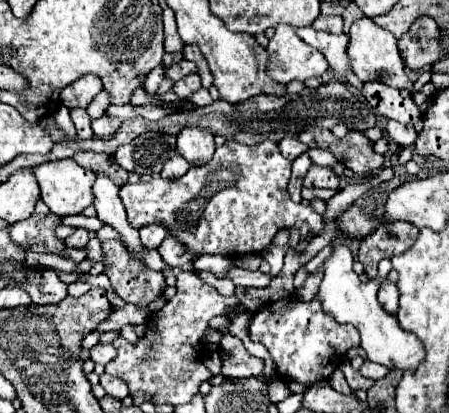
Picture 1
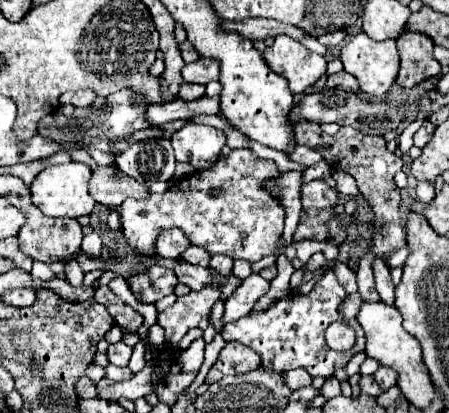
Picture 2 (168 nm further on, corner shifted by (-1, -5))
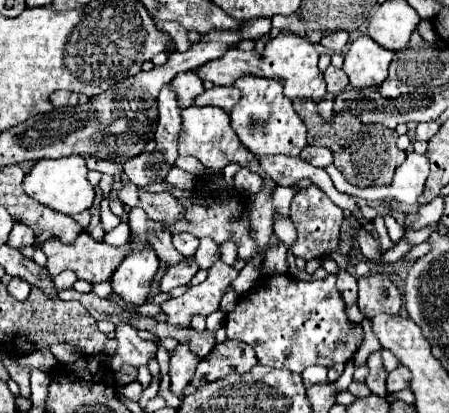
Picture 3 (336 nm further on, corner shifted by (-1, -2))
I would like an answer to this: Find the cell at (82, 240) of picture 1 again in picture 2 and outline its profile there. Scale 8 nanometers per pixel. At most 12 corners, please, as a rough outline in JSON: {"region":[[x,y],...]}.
{"region":[[74,258],[66,262],[66,280],[80,286],[82,266]]}

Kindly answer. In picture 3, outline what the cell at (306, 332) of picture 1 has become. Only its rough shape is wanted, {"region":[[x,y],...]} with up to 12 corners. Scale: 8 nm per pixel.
{"region":[[264,275],[226,315],[260,365],[302,373],[364,339],[336,275]]}

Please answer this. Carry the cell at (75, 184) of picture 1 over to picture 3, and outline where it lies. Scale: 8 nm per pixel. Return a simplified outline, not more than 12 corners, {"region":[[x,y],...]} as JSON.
{"region":[[82,157],[38,161],[22,189],[64,215],[92,207]]}

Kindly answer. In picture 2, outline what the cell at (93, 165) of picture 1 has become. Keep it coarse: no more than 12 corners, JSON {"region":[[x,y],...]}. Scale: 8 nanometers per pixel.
{"region":[[98,166],[92,198],[118,208],[126,198],[148,196],[144,184],[116,166]]}

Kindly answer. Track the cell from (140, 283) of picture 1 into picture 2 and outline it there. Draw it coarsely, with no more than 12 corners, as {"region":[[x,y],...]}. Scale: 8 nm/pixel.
{"region":[[160,264],[126,278],[138,302],[174,292],[176,274]]}

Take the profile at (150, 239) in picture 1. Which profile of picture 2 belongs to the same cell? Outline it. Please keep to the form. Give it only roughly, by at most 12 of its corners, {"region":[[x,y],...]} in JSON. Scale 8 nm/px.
{"region":[[162,230],[156,254],[178,258],[190,240],[180,230]]}

